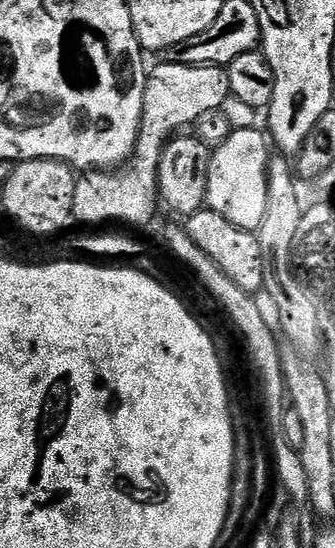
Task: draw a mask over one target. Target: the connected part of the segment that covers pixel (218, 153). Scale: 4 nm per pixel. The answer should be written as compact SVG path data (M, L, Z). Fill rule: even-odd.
M260 129L234 130L211 153L205 206L231 220L235 228L257 232L267 214L268 168L271 142Z

